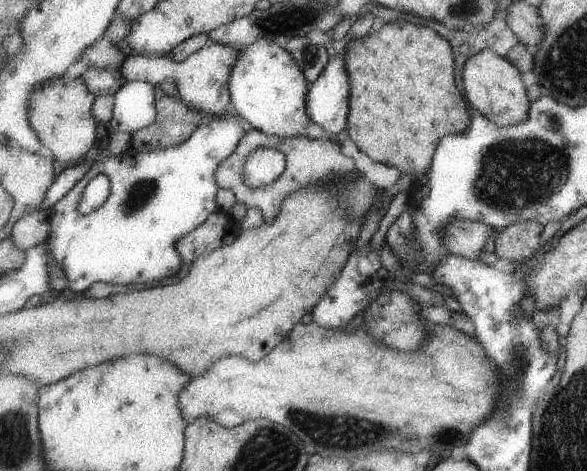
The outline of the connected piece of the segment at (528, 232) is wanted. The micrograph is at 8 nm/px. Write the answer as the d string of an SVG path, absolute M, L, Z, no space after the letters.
M528 219L527 221L511 224L505 229L500 227L500 233L496 238L496 252L501 256L504 263L520 264L531 259L540 248L542 248L542 232L544 227L541 222L536 219Z

